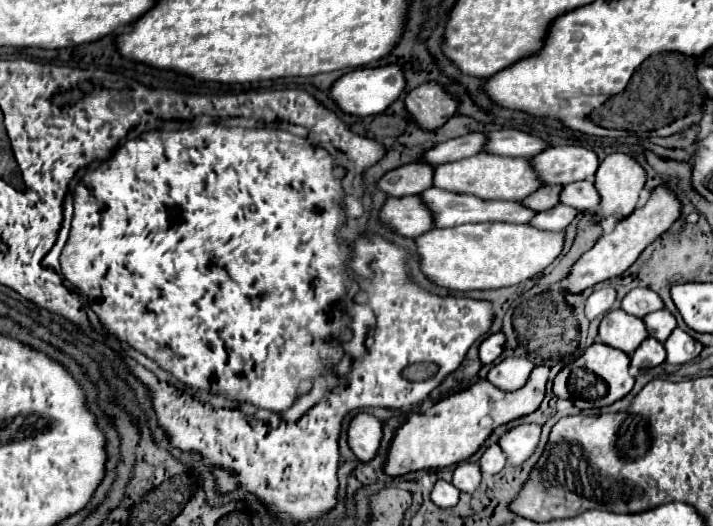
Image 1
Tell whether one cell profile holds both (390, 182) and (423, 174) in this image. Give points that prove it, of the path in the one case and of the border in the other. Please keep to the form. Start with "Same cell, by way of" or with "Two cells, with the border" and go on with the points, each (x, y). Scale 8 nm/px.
Same cell, by way of (395, 175)

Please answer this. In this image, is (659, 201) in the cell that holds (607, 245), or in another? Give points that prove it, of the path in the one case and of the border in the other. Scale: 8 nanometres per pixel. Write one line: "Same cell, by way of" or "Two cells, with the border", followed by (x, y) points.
Same cell, by way of (612, 256), (642, 224)

